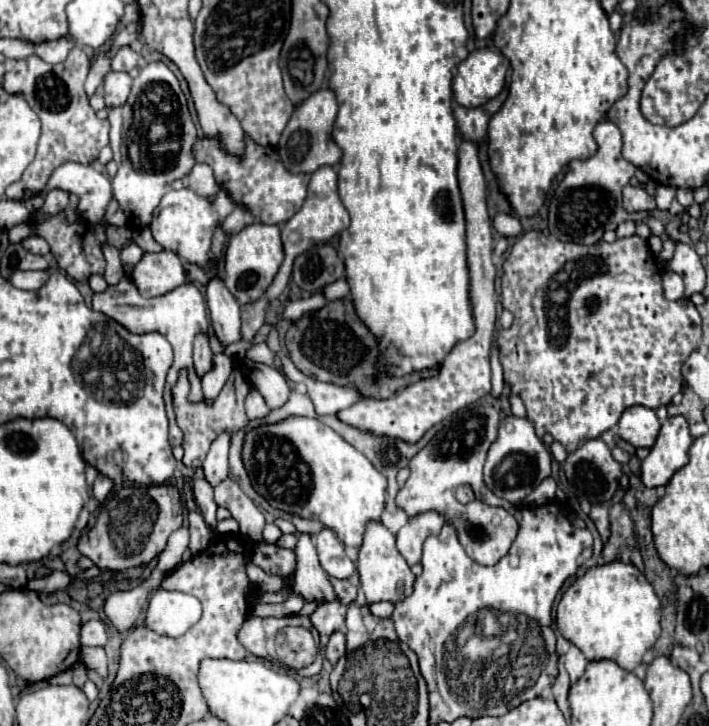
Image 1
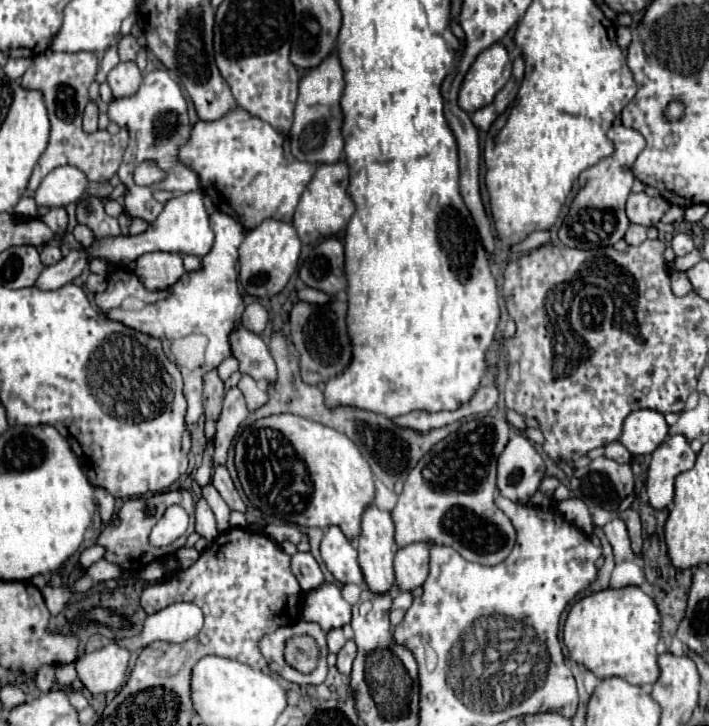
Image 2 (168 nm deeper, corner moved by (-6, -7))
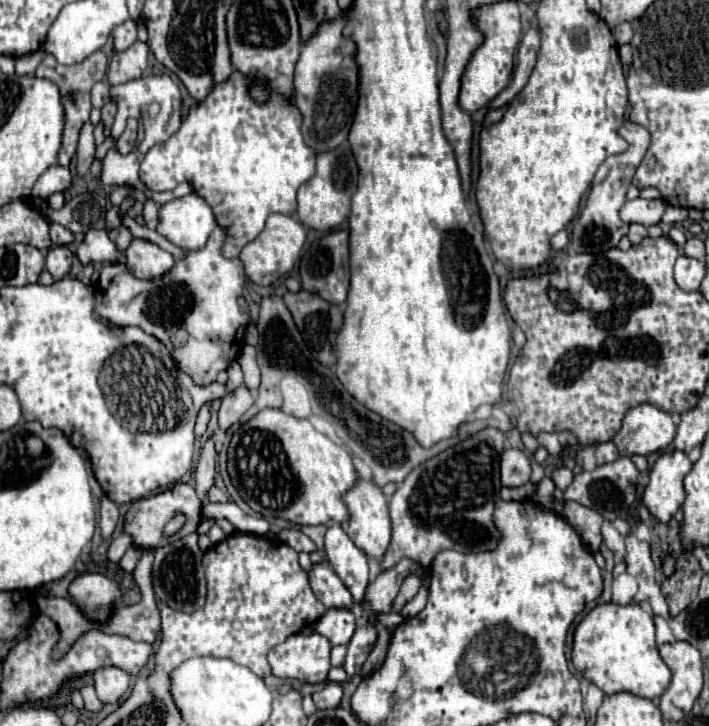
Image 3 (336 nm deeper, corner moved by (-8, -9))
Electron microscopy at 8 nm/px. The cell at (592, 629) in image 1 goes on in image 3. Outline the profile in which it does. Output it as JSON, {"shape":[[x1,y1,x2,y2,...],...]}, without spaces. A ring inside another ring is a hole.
{"shape":[[605,603,589,611,575,629,571,661,575,669,605,695,631,691,633,695,643,695,643,699,655,699,663,695,671,683,671,671,657,651,653,615,641,605]]}

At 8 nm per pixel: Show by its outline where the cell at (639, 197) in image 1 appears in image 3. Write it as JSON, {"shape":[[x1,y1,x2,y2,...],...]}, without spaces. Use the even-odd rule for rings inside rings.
{"shape":[[633,199,633,201,627,201,621,209,621,219,625,223,641,223,645,227,649,225,657,225,661,221,661,215,665,211,665,201,663,199,653,199,653,201,647,201,647,199]]}

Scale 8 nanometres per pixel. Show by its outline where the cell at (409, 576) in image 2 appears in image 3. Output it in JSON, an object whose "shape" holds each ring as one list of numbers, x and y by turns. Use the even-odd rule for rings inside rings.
{"shape":[[409,575,409,577,403,581,403,585,401,585,399,595,395,597,393,611,397,611,397,613,399,613,399,611,403,609,403,605,405,605,409,599,413,599,413,597,417,595,419,587,421,587,421,579,419,579,419,575]]}

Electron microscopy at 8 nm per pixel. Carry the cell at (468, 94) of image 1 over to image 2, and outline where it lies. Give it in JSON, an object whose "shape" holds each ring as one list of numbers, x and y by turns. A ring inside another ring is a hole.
{"shape":[[501,43,491,45,477,55,471,69,467,71,461,91,459,91,459,107,469,115,477,109,489,105,499,89,511,77,511,61]]}

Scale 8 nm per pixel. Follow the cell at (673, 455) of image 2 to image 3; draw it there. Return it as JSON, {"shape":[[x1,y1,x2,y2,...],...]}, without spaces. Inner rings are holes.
{"shape":[[683,451,663,453,653,465,641,501,657,521,669,523,669,519,683,505,685,501,683,479,689,471,691,461]]}

